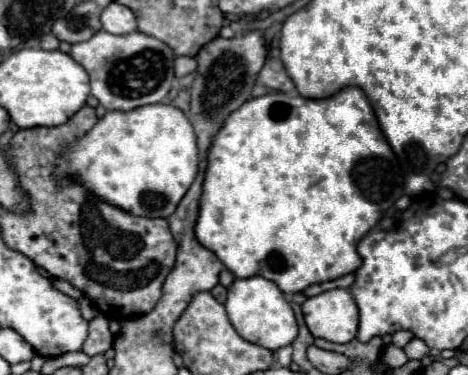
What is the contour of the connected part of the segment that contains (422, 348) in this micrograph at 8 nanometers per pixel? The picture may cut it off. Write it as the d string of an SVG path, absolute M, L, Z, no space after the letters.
M411 339L411 343L407 343L405 353L409 359L423 359L425 355L429 355L429 347L421 341L421 339Z

